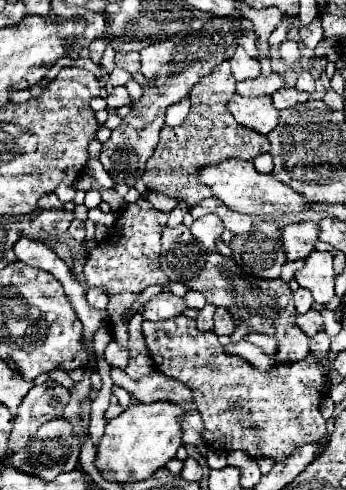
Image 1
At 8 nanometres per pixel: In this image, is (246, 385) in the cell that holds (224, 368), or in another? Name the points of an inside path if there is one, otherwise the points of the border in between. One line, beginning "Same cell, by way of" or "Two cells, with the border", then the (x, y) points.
Same cell, by way of (237, 379)

